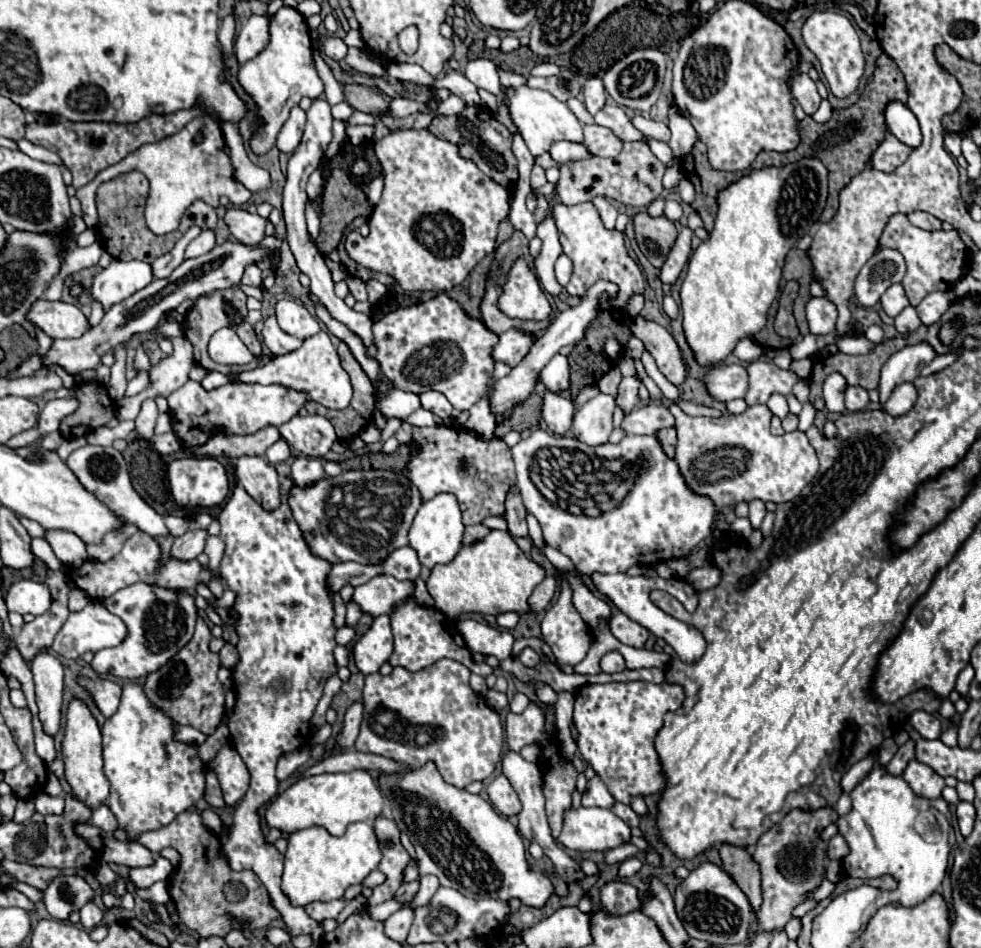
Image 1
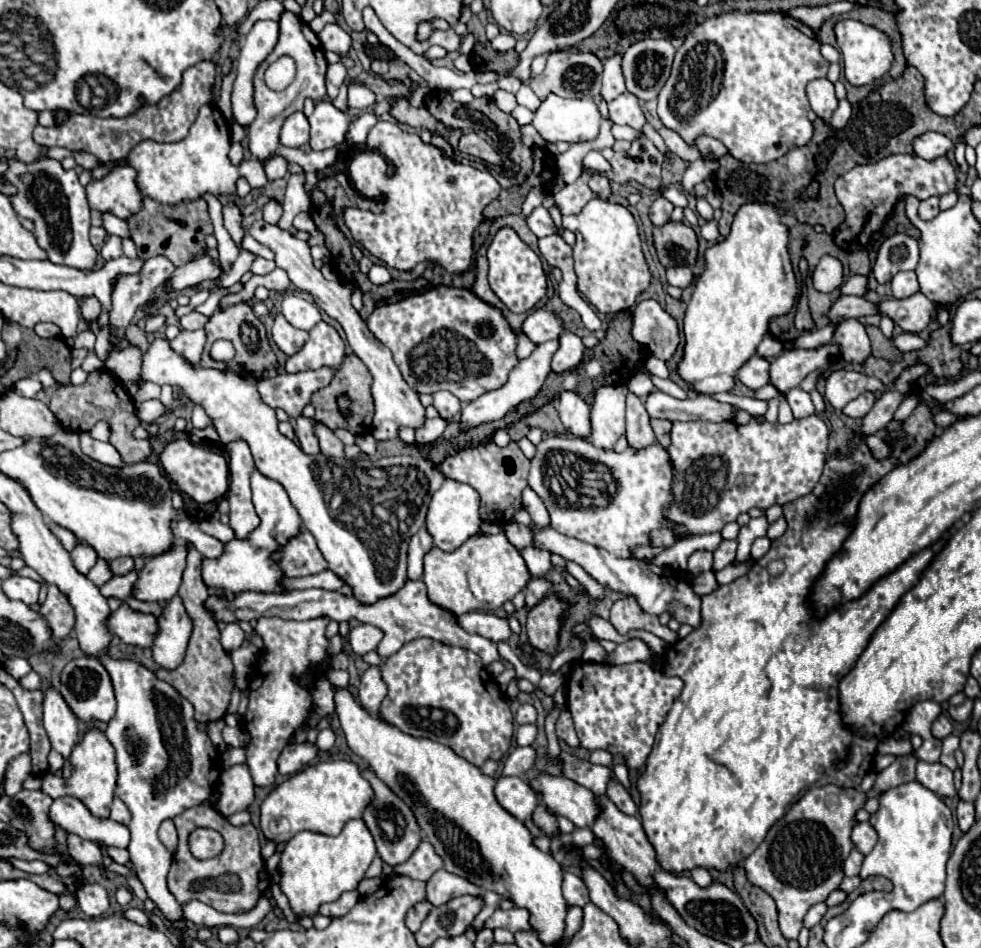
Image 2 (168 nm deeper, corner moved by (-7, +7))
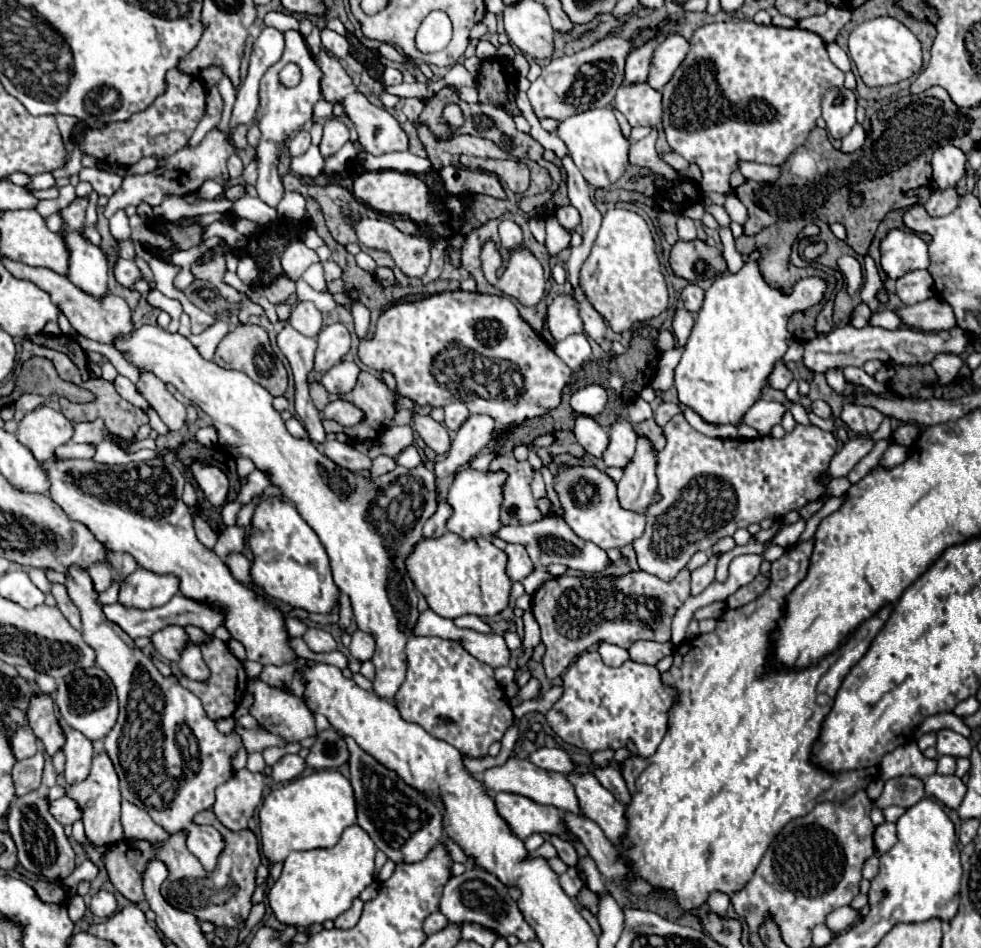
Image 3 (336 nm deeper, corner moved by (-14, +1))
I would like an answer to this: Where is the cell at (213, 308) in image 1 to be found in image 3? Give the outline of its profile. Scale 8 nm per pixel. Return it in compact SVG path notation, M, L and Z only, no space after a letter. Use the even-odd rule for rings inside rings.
M239 324L239 326L235 326L221 340L213 362L217 366L221 366L221 368L233 368L233 370L245 372L253 382L267 388L267 392L273 394L273 396L281 396L287 390L287 370L281 364L281 360L273 354L269 336L261 326L255 326L255 324Z

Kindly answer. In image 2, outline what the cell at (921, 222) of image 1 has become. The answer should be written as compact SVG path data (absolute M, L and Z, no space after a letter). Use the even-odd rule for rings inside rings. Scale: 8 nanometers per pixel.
M932 196L932 198L922 200L922 202L920 202L920 208L918 208L920 218L922 218L922 220L932 220L932 218L940 212L938 202L940 202L940 198L938 198L938 196Z

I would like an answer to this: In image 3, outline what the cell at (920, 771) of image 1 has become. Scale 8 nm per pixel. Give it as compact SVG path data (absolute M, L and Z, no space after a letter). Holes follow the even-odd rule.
M931 774L925 778L925 792L937 800L941 800L949 808L959 808L965 796L965 784L957 776Z

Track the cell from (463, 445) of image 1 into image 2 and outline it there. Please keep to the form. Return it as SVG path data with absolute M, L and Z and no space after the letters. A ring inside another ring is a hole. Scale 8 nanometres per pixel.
M490 442L486 446L460 450L456 456L448 456L440 468L446 478L466 482L480 492L482 520L490 520L490 522L498 520L506 524L522 508L522 490L528 484L526 478L530 470L530 460L522 454L516 442L510 442L506 448L500 448Z

